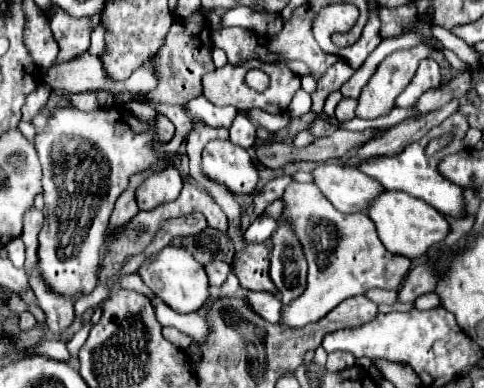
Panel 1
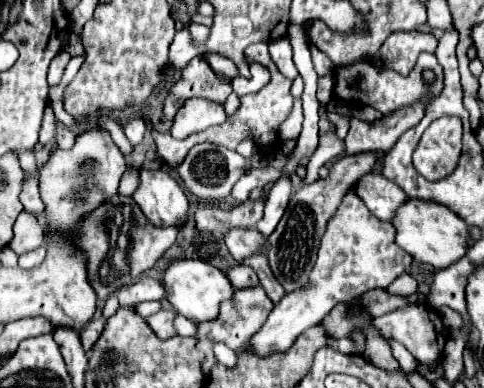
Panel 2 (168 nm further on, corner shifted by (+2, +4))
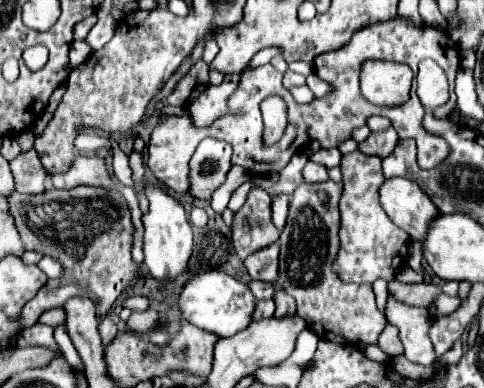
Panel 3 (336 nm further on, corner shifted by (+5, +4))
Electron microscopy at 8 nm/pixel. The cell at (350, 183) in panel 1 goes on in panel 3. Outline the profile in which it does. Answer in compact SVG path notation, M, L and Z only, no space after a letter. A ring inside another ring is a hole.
M405 178L385 180L381 186L381 206L411 240L425 240L425 230L429 230L433 216L439 216L437 206L421 192L419 184Z

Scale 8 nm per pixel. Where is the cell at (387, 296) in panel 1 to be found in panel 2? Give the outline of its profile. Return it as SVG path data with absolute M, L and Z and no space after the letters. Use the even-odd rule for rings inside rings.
M404 272L402 276L398 276L398 278L386 288L386 292L398 294L398 296L410 296L410 294L416 292L416 286L418 286L418 282L416 282L410 274Z

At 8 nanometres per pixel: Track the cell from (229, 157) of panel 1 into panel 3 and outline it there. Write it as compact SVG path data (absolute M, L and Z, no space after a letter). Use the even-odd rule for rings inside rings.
M205 138L191 158L191 194L201 200L209 200L213 190L225 182L225 174L231 168L231 154L227 142L217 138Z

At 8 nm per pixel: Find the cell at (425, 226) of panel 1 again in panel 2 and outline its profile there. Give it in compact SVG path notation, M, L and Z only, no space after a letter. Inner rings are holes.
M410 198L400 206L400 210L396 210L392 226L396 228L396 244L406 250L414 260L430 264L436 270L448 268L468 250L468 224L446 206L432 200Z

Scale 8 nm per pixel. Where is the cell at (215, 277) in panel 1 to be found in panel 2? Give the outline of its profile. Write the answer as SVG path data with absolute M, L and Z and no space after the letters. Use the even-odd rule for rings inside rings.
M242 264L226 268L224 274L228 274L228 280L230 280L230 284L232 284L234 288L244 288L244 286L254 286L254 284L258 284L258 278L256 278L254 270L248 268L248 266L242 266Z

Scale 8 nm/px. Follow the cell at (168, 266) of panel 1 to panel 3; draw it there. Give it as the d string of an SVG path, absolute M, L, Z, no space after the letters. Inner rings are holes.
M205 272L199 276L193 276L179 296L179 306L183 312L183 320L191 322L193 326L213 332L219 338L233 336L241 330L245 330L253 322L253 310L255 310L255 296L249 292L249 286L245 282L239 282L223 272Z

